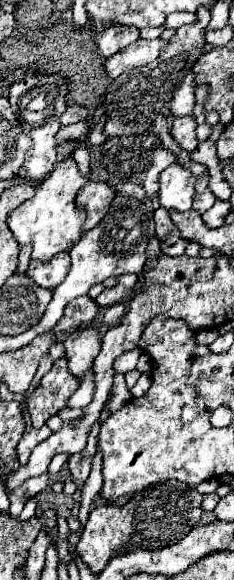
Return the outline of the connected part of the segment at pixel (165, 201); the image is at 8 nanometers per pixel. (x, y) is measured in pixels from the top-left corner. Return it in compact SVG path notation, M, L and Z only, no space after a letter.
M172 164L158 178L160 204L168 210L178 210L178 212L190 210L192 198L196 194L194 182L196 182L196 176L188 168L180 164Z

